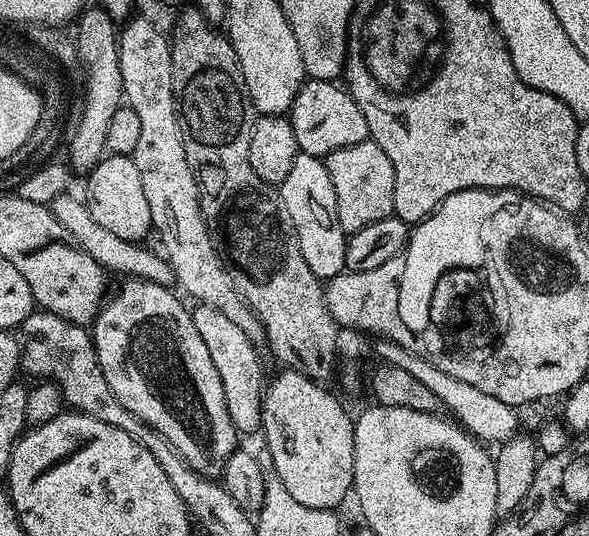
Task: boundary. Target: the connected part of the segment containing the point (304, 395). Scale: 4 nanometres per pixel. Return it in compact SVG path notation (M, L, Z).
M282 370L271 384L269 381L262 393L260 432L271 451L281 482L301 505L334 510L346 495L351 495L354 487L354 420L346 413L345 406L319 381L293 370Z

